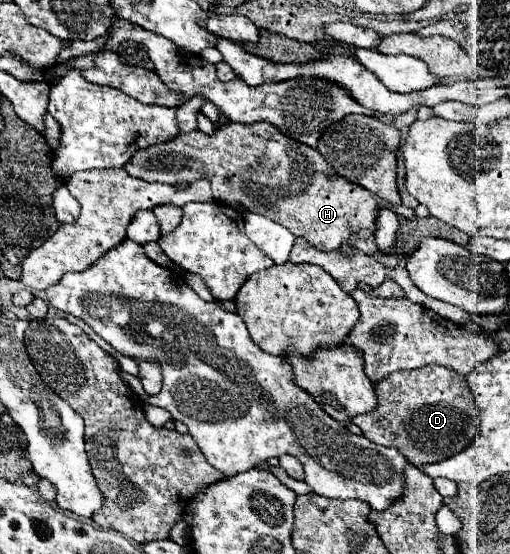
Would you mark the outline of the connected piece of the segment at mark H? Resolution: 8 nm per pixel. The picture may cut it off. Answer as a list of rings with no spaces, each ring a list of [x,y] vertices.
[[[223,122],[211,136],[201,130],[181,132],[169,142],[137,150],[125,166],[131,176],[147,182],[191,184],[207,178],[217,202],[243,204],[249,212],[285,226],[323,252],[337,250],[343,240],[351,240],[359,250],[375,248],[375,216],[387,204],[365,188],[335,176],[317,148],[285,136],[269,122]]]

